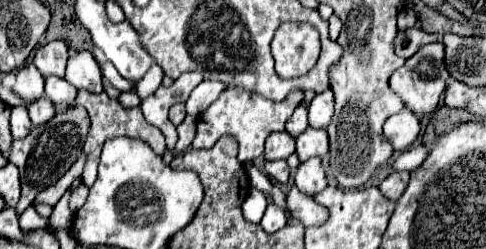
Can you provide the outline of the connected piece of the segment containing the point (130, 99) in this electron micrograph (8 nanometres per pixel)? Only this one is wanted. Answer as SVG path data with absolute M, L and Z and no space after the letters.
M135 88L128 92L121 93L118 99L124 108L138 107L141 103Z

